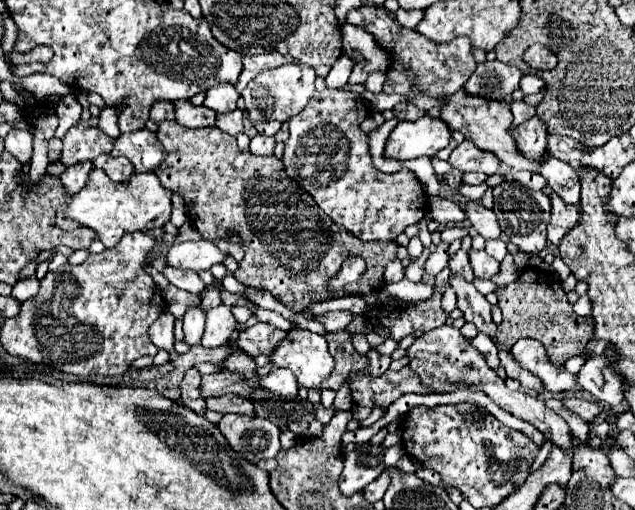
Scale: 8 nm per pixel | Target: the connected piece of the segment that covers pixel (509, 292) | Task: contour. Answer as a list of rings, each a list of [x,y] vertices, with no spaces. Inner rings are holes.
[[[540,268],[524,270],[516,282],[502,286],[496,294],[498,294],[498,308],[502,310],[504,316],[502,324],[498,326],[498,342],[506,348],[512,348],[522,338],[534,338],[544,344],[550,362],[554,366],[562,366],[568,358],[580,356],[588,340],[594,336],[592,318],[576,316],[556,276]]]

